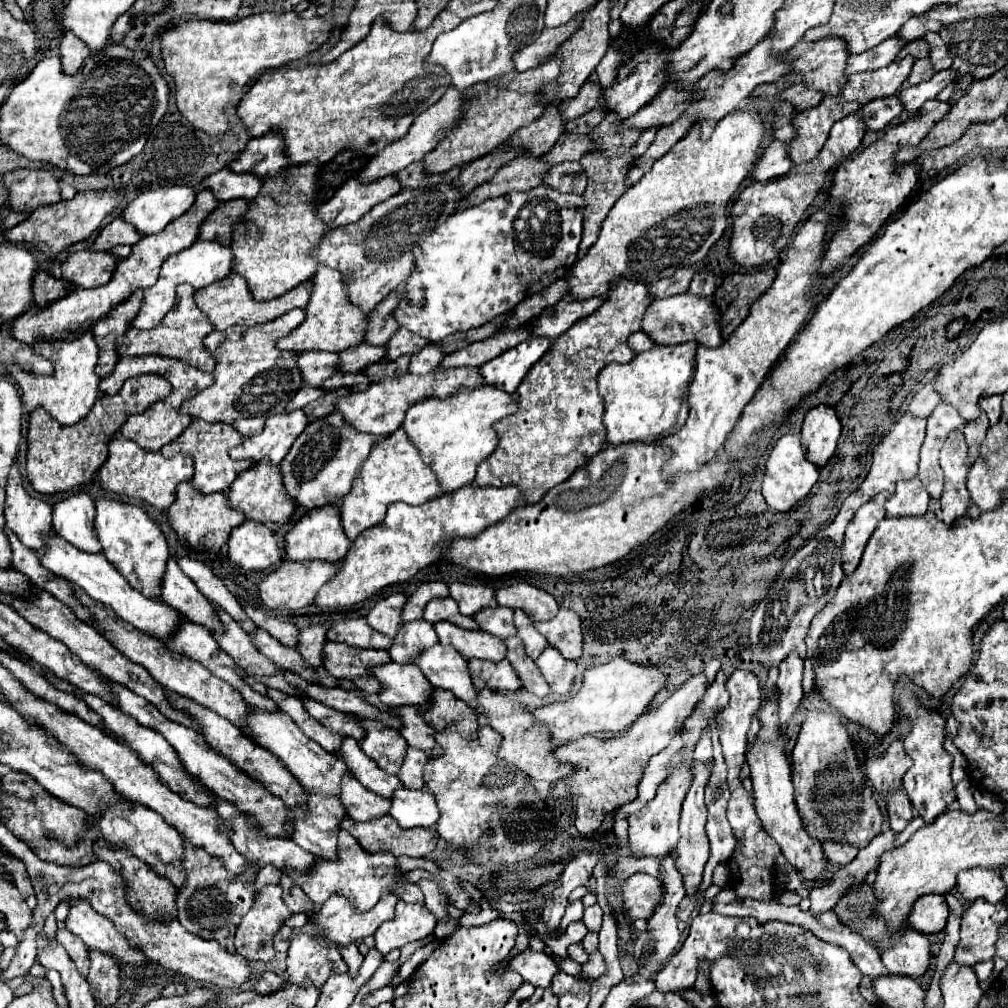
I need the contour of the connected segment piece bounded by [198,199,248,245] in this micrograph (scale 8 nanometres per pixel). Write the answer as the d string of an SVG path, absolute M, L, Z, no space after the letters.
M232 199L228 203L220 203L208 215L208 219L202 221L198 239L206 239L206 241L216 241L216 243L230 245L232 227L246 213L246 209L248 209L248 201L244 201L244 199Z

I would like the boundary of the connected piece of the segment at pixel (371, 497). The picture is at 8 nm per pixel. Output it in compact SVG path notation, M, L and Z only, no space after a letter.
M398 429L396 433L388 435L382 443L374 445L374 451L370 451L366 463L362 465L362 471L358 471L358 479L354 479L354 487L342 499L340 519L344 533L350 541L354 541L358 533L384 521L390 503L404 501L408 505L422 505L428 499L432 501L442 493L444 491L432 469L422 461L418 449L412 445L408 435L402 429Z

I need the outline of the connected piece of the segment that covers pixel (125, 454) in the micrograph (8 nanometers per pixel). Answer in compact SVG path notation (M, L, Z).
M116 435L108 443L108 451L108 459L98 471L100 487L104 491L136 499L156 509L168 509L176 499L176 485L182 481L190 481L194 475L194 463L188 455L176 455L172 459L166 459L158 451L142 451L136 443L124 439L122 435Z

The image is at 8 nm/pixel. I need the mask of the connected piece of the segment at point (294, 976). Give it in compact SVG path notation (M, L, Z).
M298 933L290 939L286 973L292 983L304 983L304 979L310 979L316 987L322 987L330 975L348 973L348 965L340 951L326 947L322 939Z

